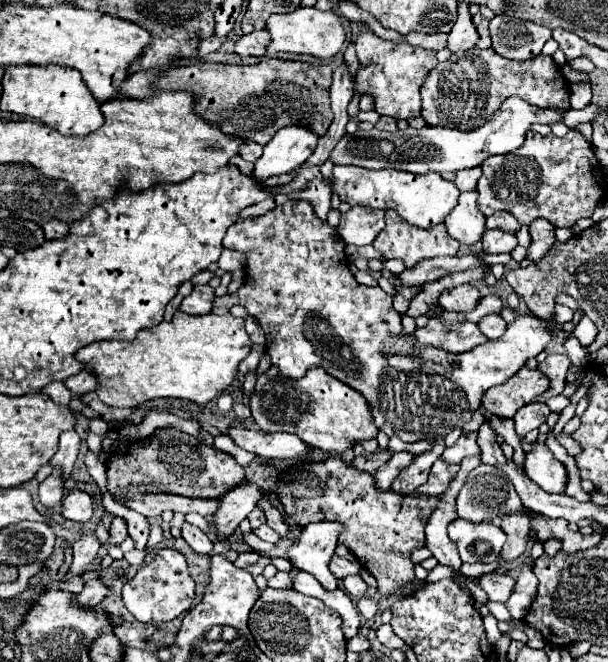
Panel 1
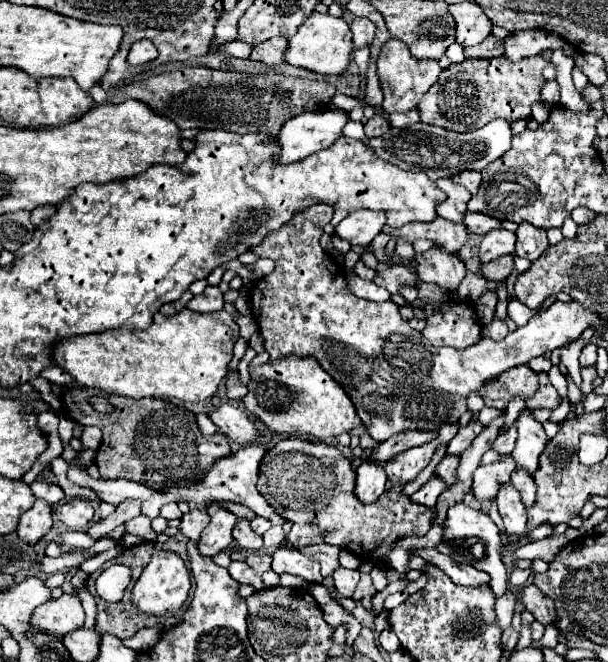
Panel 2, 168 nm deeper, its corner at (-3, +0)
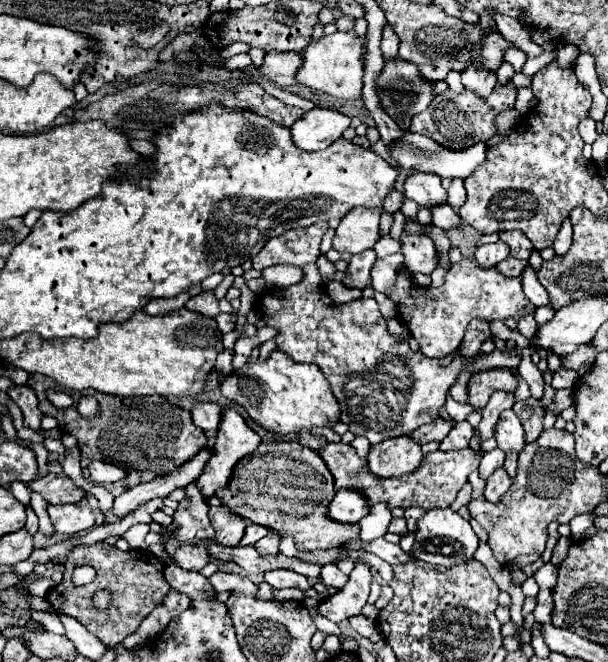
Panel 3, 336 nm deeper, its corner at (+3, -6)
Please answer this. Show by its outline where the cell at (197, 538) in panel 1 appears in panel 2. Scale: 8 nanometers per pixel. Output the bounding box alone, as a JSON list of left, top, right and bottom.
[179,508,209,540]

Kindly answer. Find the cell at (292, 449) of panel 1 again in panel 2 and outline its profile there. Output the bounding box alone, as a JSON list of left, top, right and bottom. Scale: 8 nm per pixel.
[209,404,259,446]

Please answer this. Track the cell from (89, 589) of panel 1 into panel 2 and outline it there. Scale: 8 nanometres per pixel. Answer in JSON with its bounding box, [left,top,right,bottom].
[29,594,85,636]

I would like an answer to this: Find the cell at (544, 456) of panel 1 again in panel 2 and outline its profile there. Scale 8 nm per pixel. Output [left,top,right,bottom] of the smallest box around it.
[511,412,549,474]

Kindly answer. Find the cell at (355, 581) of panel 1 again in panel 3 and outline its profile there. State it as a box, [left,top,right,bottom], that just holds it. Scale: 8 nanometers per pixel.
[321,564,347,590]

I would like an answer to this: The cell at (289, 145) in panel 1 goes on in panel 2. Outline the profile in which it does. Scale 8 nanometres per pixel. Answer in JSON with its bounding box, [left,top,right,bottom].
[277,108,349,162]

